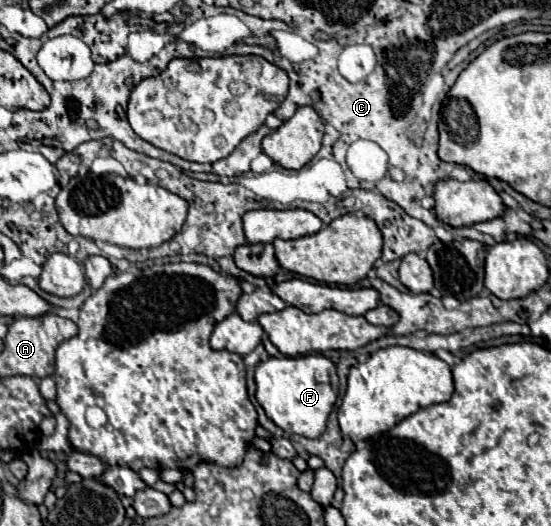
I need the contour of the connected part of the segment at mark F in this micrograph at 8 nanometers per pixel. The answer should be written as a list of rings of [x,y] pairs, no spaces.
[[[323,354],[295,358],[269,358],[255,368],[255,398],[281,430],[305,438],[317,438],[325,432],[327,418],[337,400],[339,378],[335,364]]]

